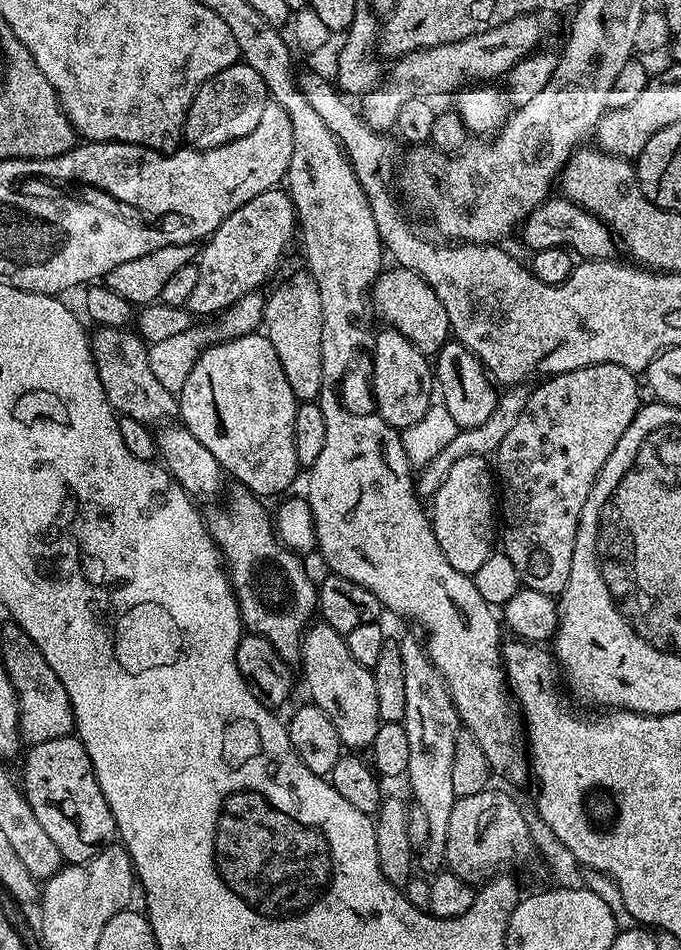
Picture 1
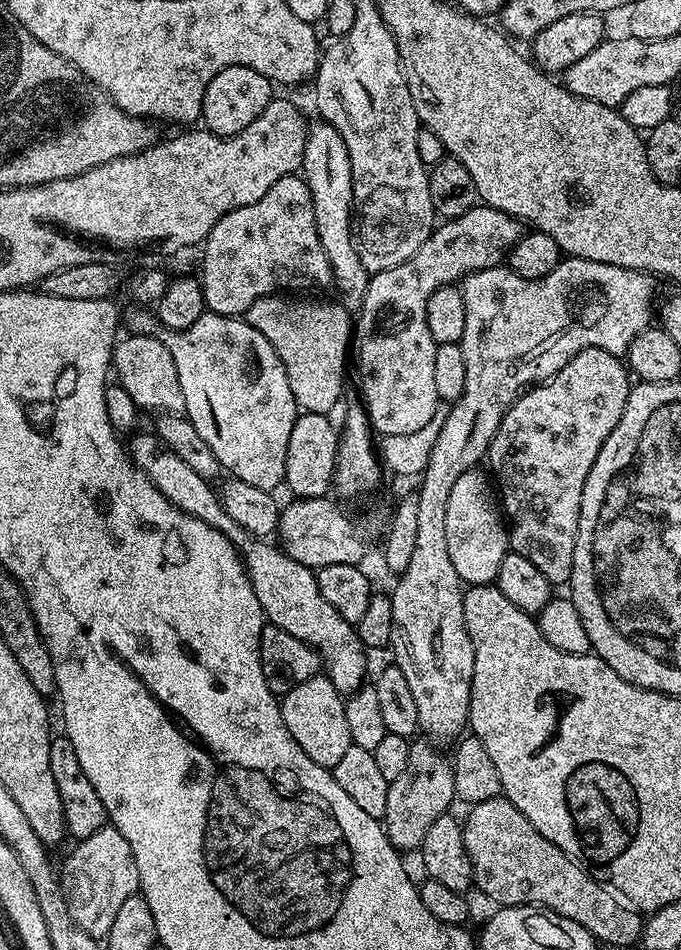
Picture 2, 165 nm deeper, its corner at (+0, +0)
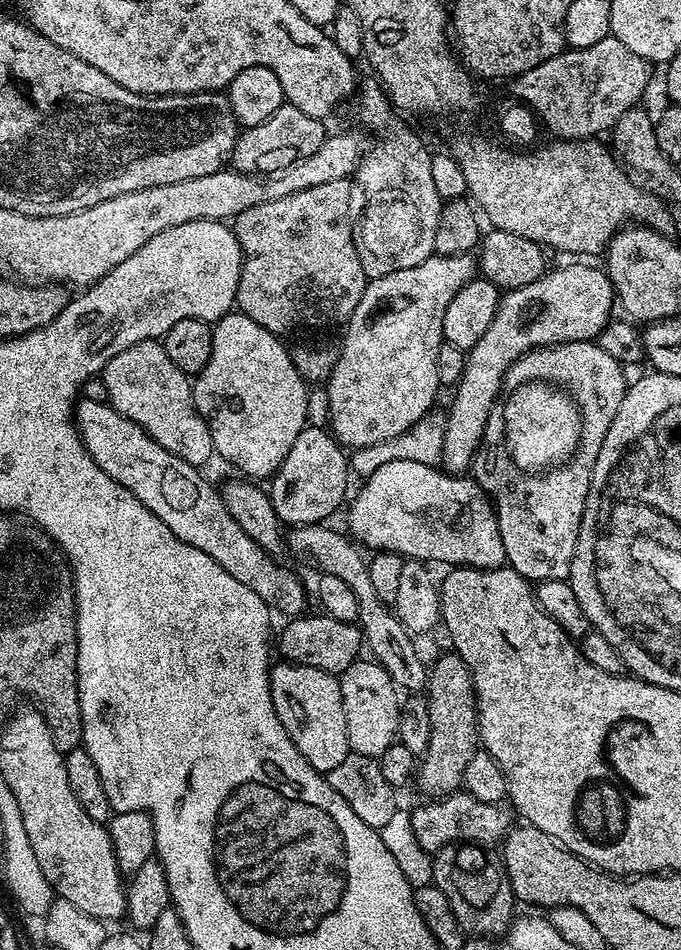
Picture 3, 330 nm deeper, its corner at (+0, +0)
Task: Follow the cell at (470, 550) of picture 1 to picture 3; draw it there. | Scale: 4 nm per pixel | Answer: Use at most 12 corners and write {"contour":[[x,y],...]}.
{"contour":[[395,460],[365,477],[349,533],[374,552],[505,567],[467,475]]}

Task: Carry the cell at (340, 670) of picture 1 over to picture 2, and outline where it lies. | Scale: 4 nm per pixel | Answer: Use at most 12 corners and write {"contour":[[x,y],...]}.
{"contour":[[151,431],[130,455],[171,504],[230,538],[267,623],[320,655],[340,693],[365,683],[356,626],[315,571],[251,536]]}

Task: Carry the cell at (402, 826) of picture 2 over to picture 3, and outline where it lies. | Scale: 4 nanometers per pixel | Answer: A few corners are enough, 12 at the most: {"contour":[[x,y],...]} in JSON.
{"contour":[[431,665],[430,742],[414,784],[443,798],[480,744],[472,675]]}

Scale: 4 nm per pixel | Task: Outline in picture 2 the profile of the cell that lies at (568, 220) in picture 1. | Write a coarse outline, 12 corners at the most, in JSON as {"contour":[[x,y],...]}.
{"contour":[[480,202],[402,266],[369,279],[354,316],[373,433],[438,411],[426,302],[503,265],[525,231]]}

